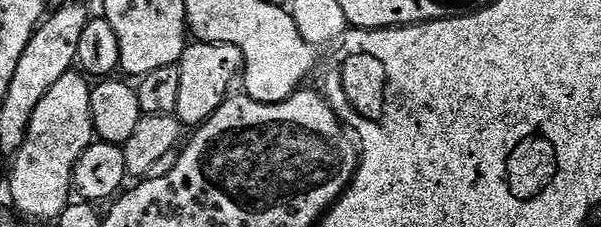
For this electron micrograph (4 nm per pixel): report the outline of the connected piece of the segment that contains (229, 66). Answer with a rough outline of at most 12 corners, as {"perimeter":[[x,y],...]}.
{"perimeter":[[194,41],[177,63],[183,126],[203,125],[244,69],[240,47]]}

